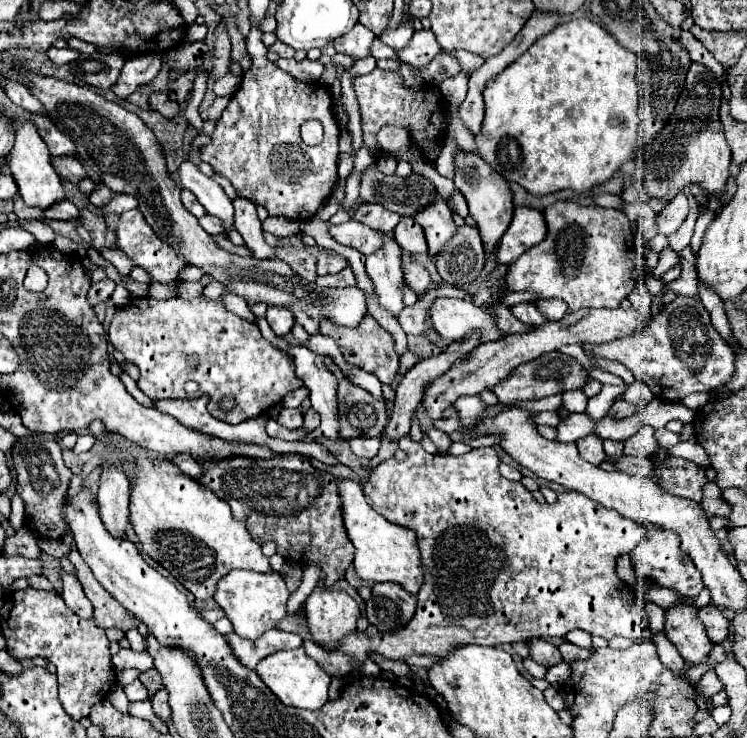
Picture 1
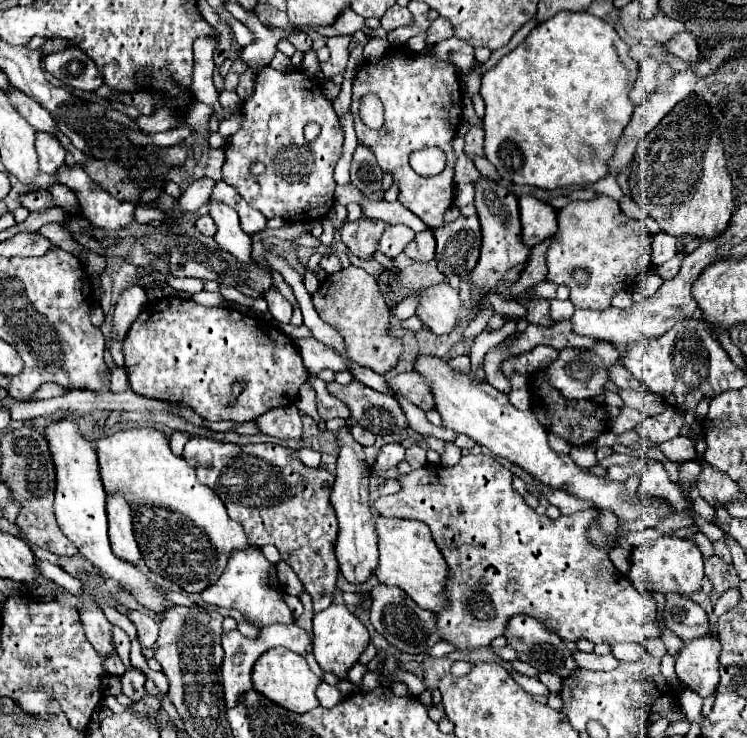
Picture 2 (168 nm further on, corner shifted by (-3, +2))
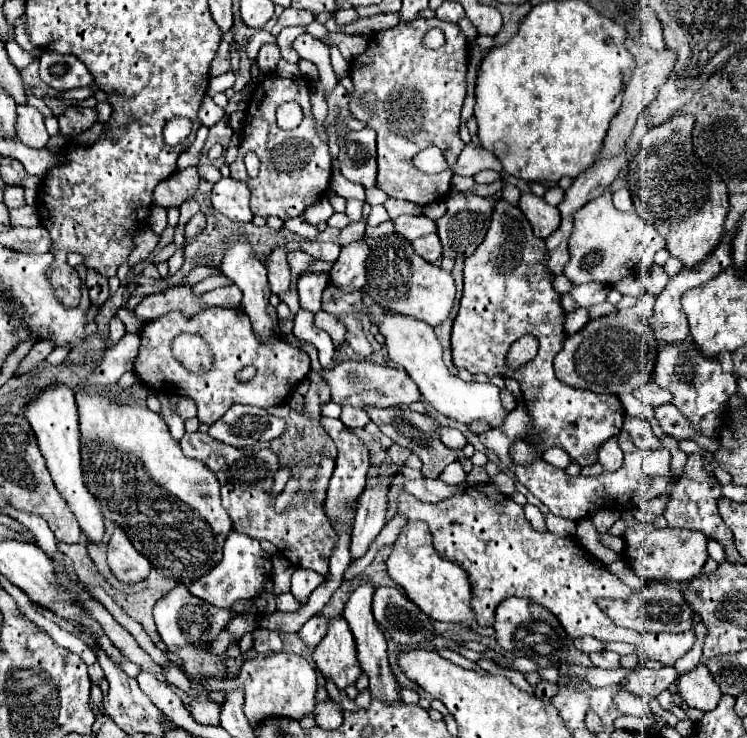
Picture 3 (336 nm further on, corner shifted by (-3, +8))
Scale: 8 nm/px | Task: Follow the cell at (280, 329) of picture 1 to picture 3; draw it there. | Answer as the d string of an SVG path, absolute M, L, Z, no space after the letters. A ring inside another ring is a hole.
M274 250L264 264L268 268L270 290L276 296L286 294L288 288L290 288L290 266L288 266L288 260L286 260L284 250Z

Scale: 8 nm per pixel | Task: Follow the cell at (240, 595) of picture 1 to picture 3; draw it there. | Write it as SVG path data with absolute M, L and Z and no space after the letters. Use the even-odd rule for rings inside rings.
M228 534L226 544L224 544L224 558L222 562L208 572L204 578L196 580L190 586L190 594L218 606L218 608L230 608L236 600L242 598L256 598L258 594L264 592L264 582L268 582L272 576L272 562L270 556L260 548L260 542L254 538L248 538L244 534Z

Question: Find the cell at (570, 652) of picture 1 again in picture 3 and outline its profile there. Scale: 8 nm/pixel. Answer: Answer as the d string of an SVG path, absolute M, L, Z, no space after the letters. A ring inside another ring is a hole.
M602 650L602 652L592 652L588 656L596 668L618 668L620 666L620 656L616 652Z

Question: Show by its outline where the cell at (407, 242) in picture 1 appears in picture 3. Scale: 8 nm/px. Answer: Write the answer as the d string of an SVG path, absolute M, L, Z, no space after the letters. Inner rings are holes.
M436 232L432 234L426 234L422 238L416 238L416 242L412 242L412 248L418 256L422 256L424 260L428 262L436 262L440 260L440 254L442 254L442 246L440 246L440 238Z

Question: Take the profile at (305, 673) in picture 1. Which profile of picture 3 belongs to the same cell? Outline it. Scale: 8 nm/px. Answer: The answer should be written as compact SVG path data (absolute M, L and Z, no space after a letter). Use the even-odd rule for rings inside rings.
M268 652L258 654L256 658L244 660L242 672L238 680L204 680L204 686L210 690L230 690L232 686L244 688L244 714L250 722L258 722L268 716L288 716L288 718L304 718L314 710L314 694L316 694L316 670L308 664L306 658L294 652Z

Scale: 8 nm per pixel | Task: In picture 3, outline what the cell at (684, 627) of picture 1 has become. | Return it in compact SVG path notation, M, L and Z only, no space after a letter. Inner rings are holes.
M700 662L696 668L680 674L678 692L688 702L688 706L698 708L702 712L716 708L718 700L722 696L720 688L714 682L712 672L708 670L708 666L704 666L704 662Z

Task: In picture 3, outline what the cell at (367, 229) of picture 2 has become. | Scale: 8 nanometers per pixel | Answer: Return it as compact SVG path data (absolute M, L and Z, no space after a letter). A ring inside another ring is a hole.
M364 238L342 246L342 252L330 272L332 282L342 290L358 290L366 284L366 258L370 254L370 246Z

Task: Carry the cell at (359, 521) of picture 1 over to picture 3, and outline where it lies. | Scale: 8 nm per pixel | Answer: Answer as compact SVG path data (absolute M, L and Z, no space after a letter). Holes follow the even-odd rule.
M422 520L406 522L396 542L392 544L392 554L388 556L386 568L390 578L430 618L438 622L468 622L468 626L472 626L472 630L478 632L480 636L494 636L492 628L478 628L476 622L472 622L472 608L470 608L472 592L468 586L468 576L464 574L462 568L458 568L454 562L448 562L434 550L432 536L426 522Z

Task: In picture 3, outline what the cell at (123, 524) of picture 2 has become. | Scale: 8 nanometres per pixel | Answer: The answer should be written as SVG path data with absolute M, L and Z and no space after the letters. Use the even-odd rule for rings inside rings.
M114 526L112 538L108 542L108 564L114 576L126 584L142 582L152 568L150 562L132 546L120 526Z

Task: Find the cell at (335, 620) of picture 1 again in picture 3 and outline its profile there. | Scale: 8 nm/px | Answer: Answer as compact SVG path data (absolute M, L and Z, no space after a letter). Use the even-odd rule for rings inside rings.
M342 614L328 620L328 632L314 648L314 662L318 670L332 678L340 690L354 684L360 676L362 670L356 658L356 640Z

